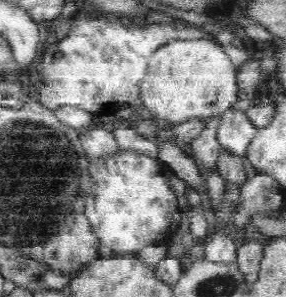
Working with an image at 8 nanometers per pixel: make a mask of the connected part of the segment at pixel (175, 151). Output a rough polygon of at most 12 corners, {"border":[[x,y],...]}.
{"border":[[157,144],[158,159],[191,187],[201,187],[198,168],[180,145]]}

